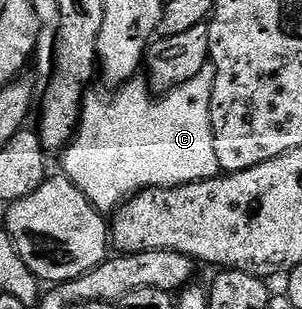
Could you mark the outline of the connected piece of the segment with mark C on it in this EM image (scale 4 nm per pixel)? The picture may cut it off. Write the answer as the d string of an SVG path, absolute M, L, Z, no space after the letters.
M200 74L172 92L156 98L146 79L132 78L126 84L116 87L111 101L95 96L83 105L83 117L79 119L79 130L70 146L63 149L62 175L89 198L94 208L104 214L111 214L127 203L132 196L146 188L176 188L198 180L211 180L220 175L217 150L213 150L211 129L211 76Z

